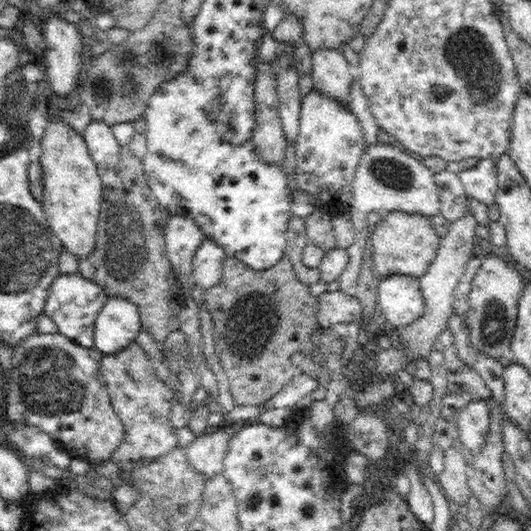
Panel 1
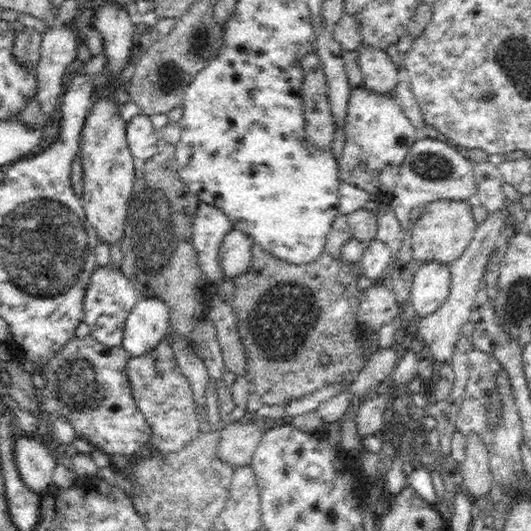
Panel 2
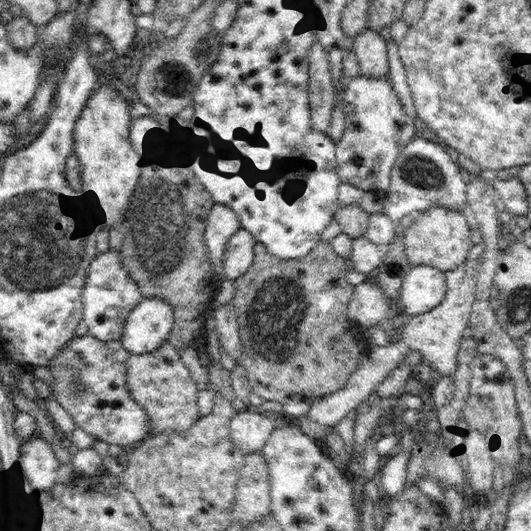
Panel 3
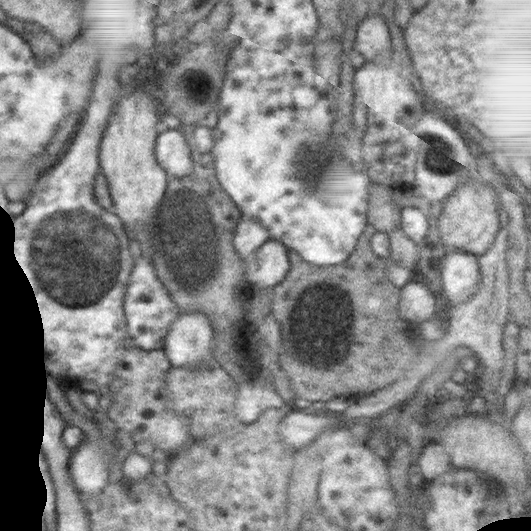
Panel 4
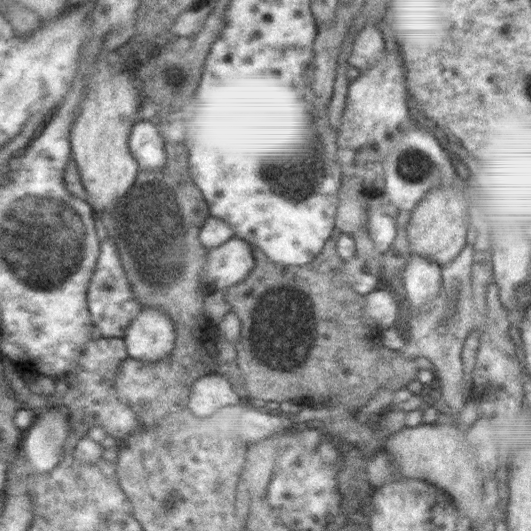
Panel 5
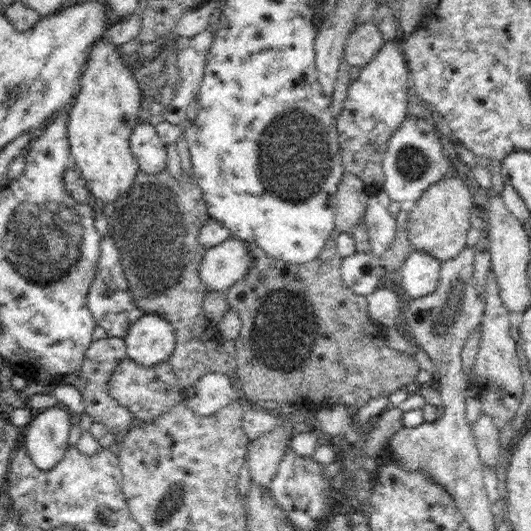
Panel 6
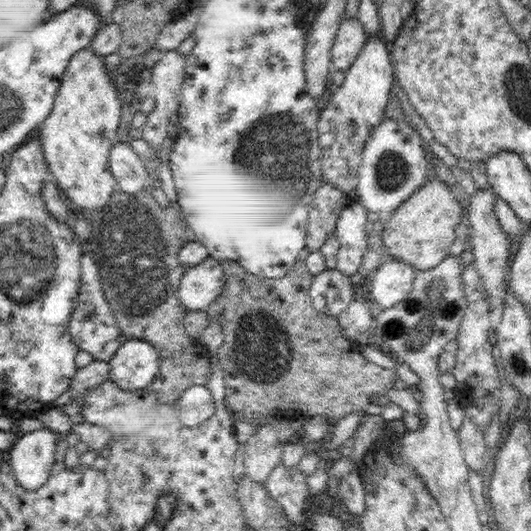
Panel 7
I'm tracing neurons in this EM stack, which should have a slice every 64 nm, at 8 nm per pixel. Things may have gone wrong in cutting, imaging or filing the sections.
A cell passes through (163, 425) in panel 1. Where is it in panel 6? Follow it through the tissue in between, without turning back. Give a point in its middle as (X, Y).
(147, 393)

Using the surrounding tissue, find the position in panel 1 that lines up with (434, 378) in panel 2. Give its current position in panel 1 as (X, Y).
(411, 383)

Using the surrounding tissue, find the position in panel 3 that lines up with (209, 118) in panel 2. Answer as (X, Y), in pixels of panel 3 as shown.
(218, 119)

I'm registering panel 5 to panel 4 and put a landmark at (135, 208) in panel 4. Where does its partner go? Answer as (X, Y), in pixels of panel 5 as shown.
(104, 195)

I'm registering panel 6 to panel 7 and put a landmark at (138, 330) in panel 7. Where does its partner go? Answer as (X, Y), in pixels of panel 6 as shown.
(155, 310)

